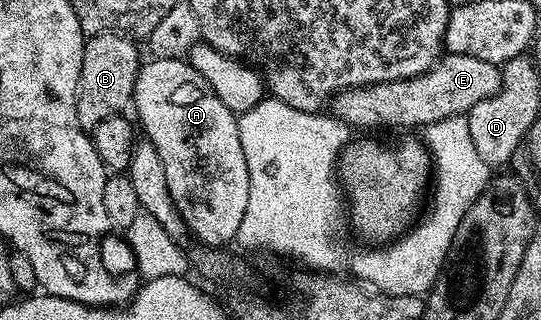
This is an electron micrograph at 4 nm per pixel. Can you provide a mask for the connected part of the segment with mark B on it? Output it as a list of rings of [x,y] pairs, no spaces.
[[[114,32],[94,33],[84,41],[77,96],[80,120],[97,122],[118,116],[128,109],[134,99],[136,76],[141,63],[134,44],[136,43],[130,37]]]

